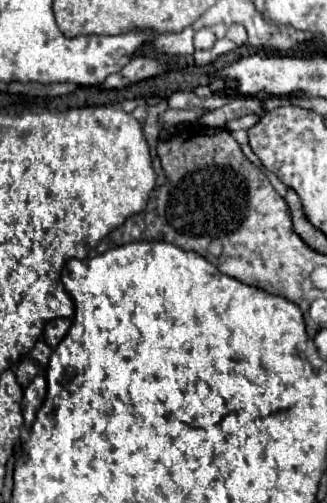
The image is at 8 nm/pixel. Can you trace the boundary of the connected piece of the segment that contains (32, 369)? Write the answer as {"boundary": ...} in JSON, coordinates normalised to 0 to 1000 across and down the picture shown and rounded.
{"boundary":[[[73,712],[73,716],[61,716],[61,724],[55,724],[55,732],[49,732],[49,755],[55,755],[55,763],[73,771],[73,767],[86,767],[86,759],[98,759],[98,751],[104,751],[116,740],[122,740],[116,724],[110,724],[98,712]]]}

